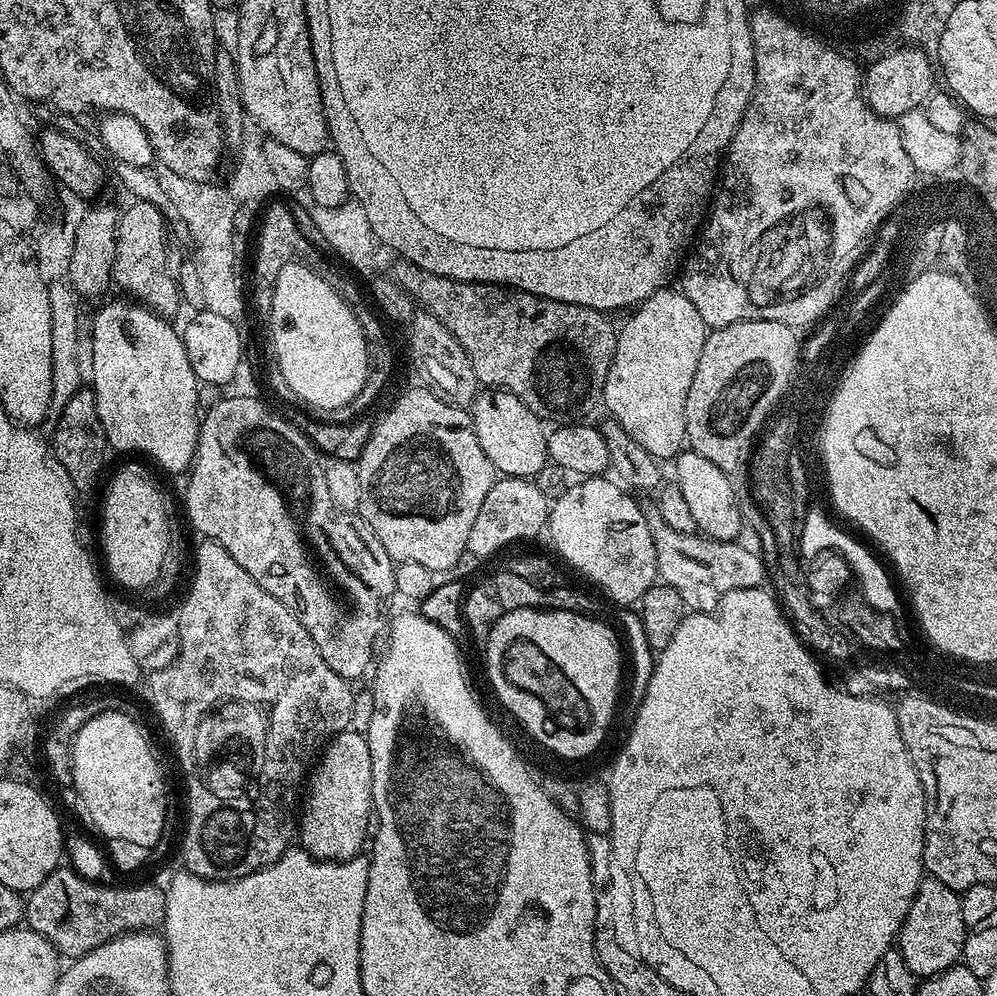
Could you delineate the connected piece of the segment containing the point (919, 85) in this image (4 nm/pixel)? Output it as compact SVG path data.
M899 47L893 52L888 50L878 55L867 65L862 76L864 101L868 103L870 110L874 110L874 114L879 116L899 118L910 110L927 105L929 96L938 84L938 72L934 67L933 57L928 57L928 52L923 47Z

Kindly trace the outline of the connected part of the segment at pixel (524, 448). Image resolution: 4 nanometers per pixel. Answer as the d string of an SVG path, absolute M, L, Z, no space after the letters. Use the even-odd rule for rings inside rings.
M484 390L470 406L472 425L486 450L486 458L505 477L536 478L548 458L548 432L545 425L513 392Z

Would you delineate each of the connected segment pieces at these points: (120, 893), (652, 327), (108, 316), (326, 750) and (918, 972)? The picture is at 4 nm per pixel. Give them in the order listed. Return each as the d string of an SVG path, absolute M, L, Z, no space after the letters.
M68 866L55 868L33 892L27 893L24 905L24 920L27 927L34 932L41 932L53 944L61 957L75 958L85 956L90 950L126 932L156 930L163 925L166 914L163 887L155 888L152 884L136 884L133 888L111 888L106 883L93 882L80 877Z
M672 286L661 288L643 300L632 314L616 337L614 362L610 366L610 374L606 374L602 404L605 409L609 408L610 416L621 424L634 442L638 442L656 460L671 461L680 455L686 444L686 394L690 394L690 382L694 382L694 370L698 370L698 358L710 330L702 322L702 314L694 310L694 302Z
M127 299L116 300L113 304L108 304L105 308L100 308L96 312L96 317L92 320L92 381L90 387L96 395L98 402L98 418L102 422L102 430L105 438L108 439L109 449L117 448L120 452L141 452L144 456L149 456L156 464L161 464L168 472L187 473L192 466L192 459L196 456L196 447L200 438L200 421L202 419L202 405L200 402L200 384L197 381L194 370L190 366L190 358L186 358L186 346L183 335L171 328L169 321L156 312L145 307L141 303L129 302Z
M345 730L333 736L327 744L324 745L319 753L318 759L315 761L314 767L311 769L310 775L306 780L306 791L302 796L302 807L298 812L298 844L304 851L309 852L315 860L349 860L351 856L361 855L363 846L365 847L368 836L366 834L366 818L369 817L372 806L372 775L370 774L370 746L368 745L368 737L362 733Z
M929 876L921 879L919 888L915 892L914 902L911 903L910 910L907 911L906 918L903 919L896 943L906 966L917 978L936 976L948 968L955 967L961 961L965 946L965 920L962 914L962 904L963 901L959 893L944 883Z

